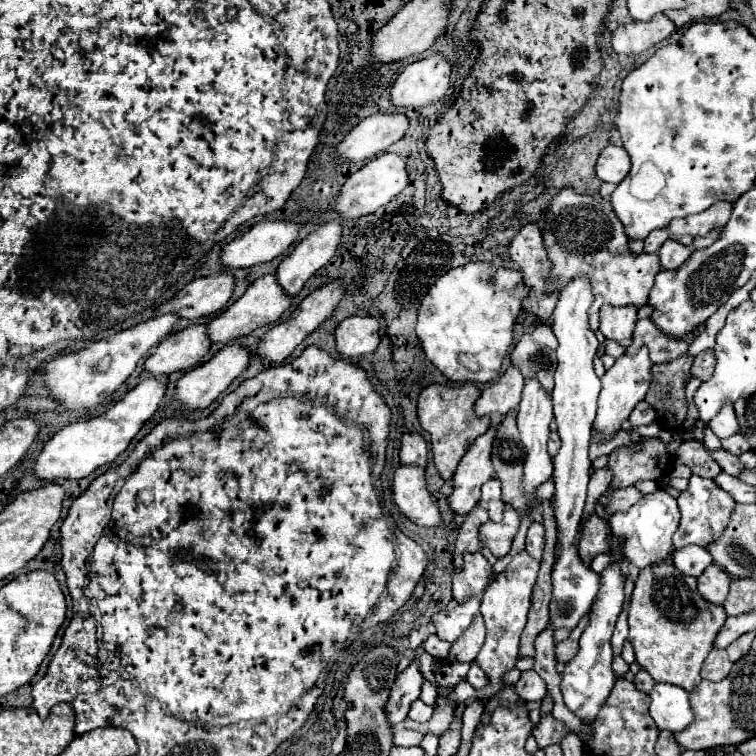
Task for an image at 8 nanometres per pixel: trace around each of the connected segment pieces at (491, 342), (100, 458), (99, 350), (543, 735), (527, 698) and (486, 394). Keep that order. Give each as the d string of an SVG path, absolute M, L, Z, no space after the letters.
M484 262L448 270L428 290L418 310L416 334L428 360L456 384L498 378L502 360L512 344L514 322L528 292L520 270L494 268Z
M156 378L142 380L136 388L132 388L120 402L116 402L108 412L94 416L90 420L80 420L58 430L50 442L46 442L42 454L34 464L34 472L42 480L58 480L58 478L84 478L92 474L98 466L114 462L130 444L130 440L138 434L142 424L158 410L166 394L166 386Z
M160 314L152 320L136 324L134 328L128 328L110 338L98 340L84 350L50 360L44 366L46 370L44 380L50 390L50 396L72 410L92 408L104 402L110 394L114 394L126 382L126 378L134 372L140 358L144 358L156 344L160 344L170 334L176 322L178 322L178 314Z
M546 714L540 718L538 726L534 726L532 734L538 740L538 748L546 748L550 744L560 744L562 738L572 734L572 730L566 730L564 722L556 720L552 714Z
M534 670L522 672L520 680L516 682L516 694L518 694L524 702L536 702L536 700L542 700L544 694L546 694L544 680L542 680Z
M512 364L502 378L498 378L492 386L482 390L482 396L476 400L478 416L504 416L512 408L518 406L520 394L524 388L524 376Z

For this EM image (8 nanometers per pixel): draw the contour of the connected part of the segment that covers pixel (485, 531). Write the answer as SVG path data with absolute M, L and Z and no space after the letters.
M506 506L502 522L486 522L480 526L480 542L486 546L496 558L502 558L510 552L512 540L518 534L520 526L520 514L512 508Z

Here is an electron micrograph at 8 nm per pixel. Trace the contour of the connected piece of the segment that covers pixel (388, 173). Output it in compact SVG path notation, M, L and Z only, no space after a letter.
M384 152L376 158L372 158L366 166L362 166L358 172L350 174L350 178L344 182L336 210L342 214L342 218L358 218L366 216L380 206L386 206L396 194L400 194L408 184L408 164L402 156L394 152Z

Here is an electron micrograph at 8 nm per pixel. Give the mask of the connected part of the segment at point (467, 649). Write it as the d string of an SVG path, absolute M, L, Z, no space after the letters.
M476 616L476 620L468 626L468 630L460 636L460 640L452 642L450 646L450 662L472 662L478 652L484 646L484 638L486 638L486 628L484 628L484 620L480 616Z

